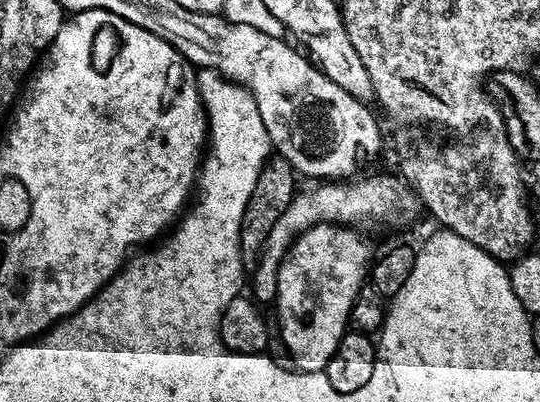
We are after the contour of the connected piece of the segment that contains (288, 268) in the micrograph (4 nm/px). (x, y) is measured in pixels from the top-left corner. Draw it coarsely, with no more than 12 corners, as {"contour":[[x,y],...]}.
{"contour":[[348,224],[296,235],[274,309],[297,371],[323,371],[366,284]]}

